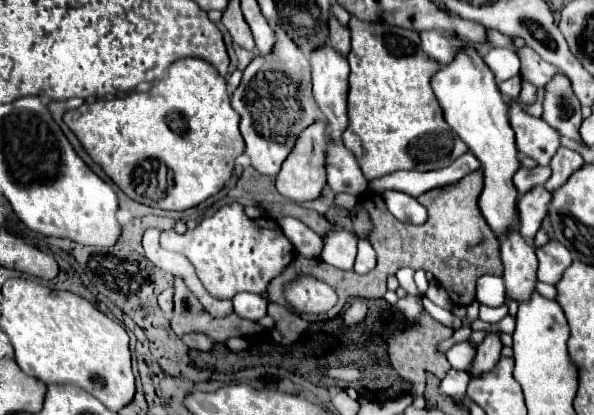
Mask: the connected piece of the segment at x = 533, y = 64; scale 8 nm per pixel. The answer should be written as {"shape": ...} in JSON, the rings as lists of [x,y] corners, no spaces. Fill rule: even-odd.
{"shape":[[[527,46],[523,50],[517,50],[517,54],[521,58],[521,76],[527,78],[537,88],[543,88],[545,82],[549,82],[549,78],[559,72],[549,62],[543,62],[543,58],[539,58],[539,54],[535,54]]]}

